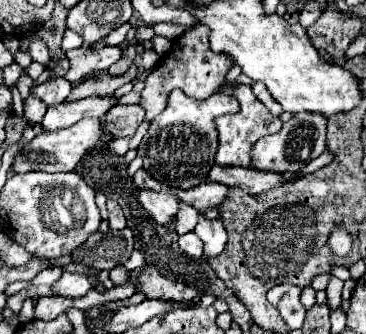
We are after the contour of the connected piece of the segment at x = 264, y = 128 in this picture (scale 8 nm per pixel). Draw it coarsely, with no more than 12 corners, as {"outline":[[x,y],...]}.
{"outline":[[246,84],[220,90],[240,112],[214,120],[216,162],[248,168],[252,144],[282,120]]}

